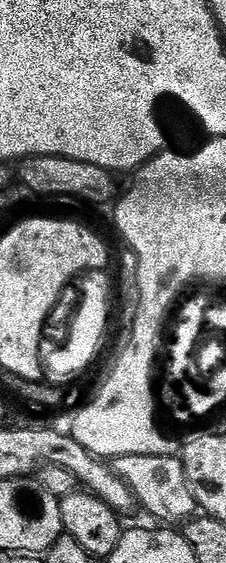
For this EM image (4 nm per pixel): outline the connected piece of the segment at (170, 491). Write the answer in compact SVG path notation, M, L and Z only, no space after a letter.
M155 452L126 454L115 457L110 464L110 467L118 474L118 478L122 478L122 482L126 482L126 486L130 486L137 505L141 509L145 508L156 519L153 521L164 526L183 525L193 519L198 512L194 490L190 490L190 482L186 478L184 461L179 455L172 455L176 454L157 454Z

